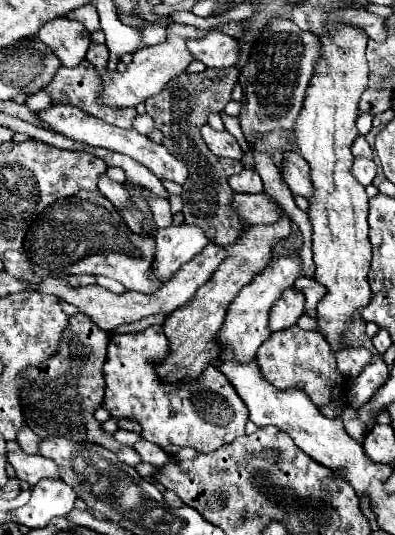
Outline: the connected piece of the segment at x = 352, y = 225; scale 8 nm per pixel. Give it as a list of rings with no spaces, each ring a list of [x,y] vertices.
[[[329,26],[329,34],[319,36],[321,58],[317,58],[317,66],[313,66],[313,78],[307,86],[301,114],[293,126],[297,150],[311,166],[313,196],[309,198],[307,214],[313,226],[313,260],[317,266],[315,280],[327,288],[327,296],[317,306],[317,312],[319,312],[317,324],[319,324],[319,332],[331,344],[333,352],[343,348],[341,338],[343,338],[343,328],[349,324],[349,314],[359,312],[371,300],[371,288],[367,282],[367,272],[371,264],[371,242],[367,232],[367,194],[365,194],[365,188],[351,176],[351,166],[355,160],[351,154],[351,144],[359,136],[359,130],[355,126],[357,108],[369,76],[369,68],[365,60],[367,40],[369,36],[363,30],[357,30],[357,26],[335,26],[335,28]]]

